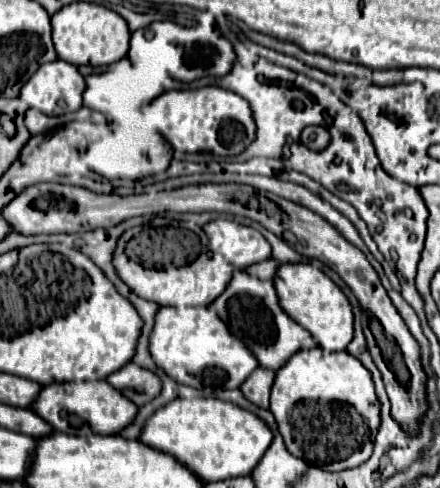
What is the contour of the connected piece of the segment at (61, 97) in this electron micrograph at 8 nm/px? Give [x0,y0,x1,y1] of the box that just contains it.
[20,60,84,116]

